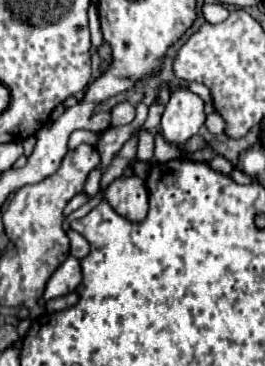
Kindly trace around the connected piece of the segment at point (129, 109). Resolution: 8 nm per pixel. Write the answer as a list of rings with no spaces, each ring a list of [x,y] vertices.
[[[121,101],[111,109],[111,125],[127,125],[127,119],[135,117],[135,105],[129,101]]]

